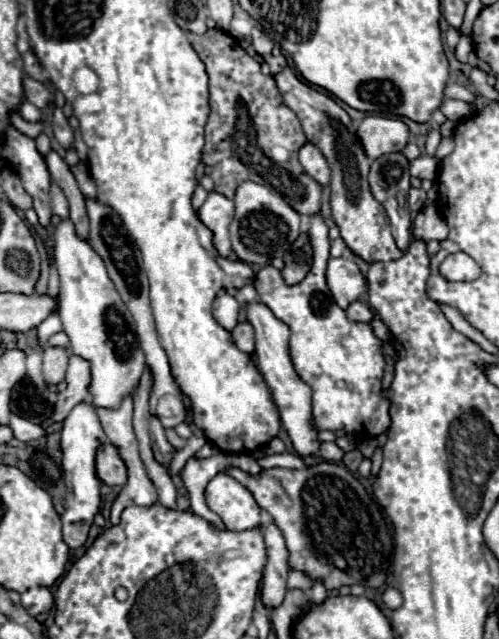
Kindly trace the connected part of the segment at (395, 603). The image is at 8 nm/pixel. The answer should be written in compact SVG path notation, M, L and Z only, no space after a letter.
M387 588L387 590L383 592L383 604L385 604L387 608L395 610L395 608L401 606L401 602L403 602L403 598L401 598L401 592L399 592L397 588Z

